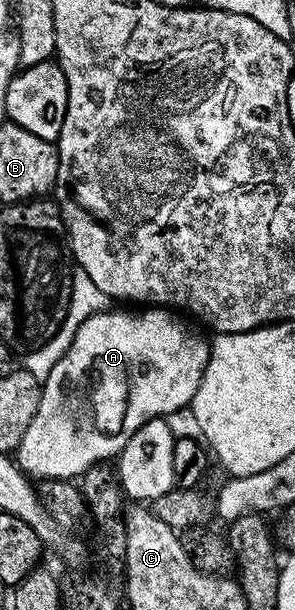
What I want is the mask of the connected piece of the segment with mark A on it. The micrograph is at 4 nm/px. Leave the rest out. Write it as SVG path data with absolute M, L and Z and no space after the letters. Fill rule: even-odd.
M147 306L142 310L135 310L135 313L114 312L114 310L94 312L92 316L85 318L85 322L81 322L81 326L71 343L71 349L57 362L57 366L53 366L53 370L49 370L49 378L42 381L39 409L33 418L33 422L29 422L29 430L25 430L25 438L21 438L19 443L17 464L28 477L36 478L35 476L39 476L40 481L71 480L72 478L82 477L83 473L95 464L118 457L132 434L141 426L145 426L145 422L165 418L169 414L173 414L173 410L181 410L190 405L192 398L197 394L197 386L201 382L205 366L209 362L211 346L206 339L203 341L197 333L190 332L175 316L178 315L174 311L162 306Z

